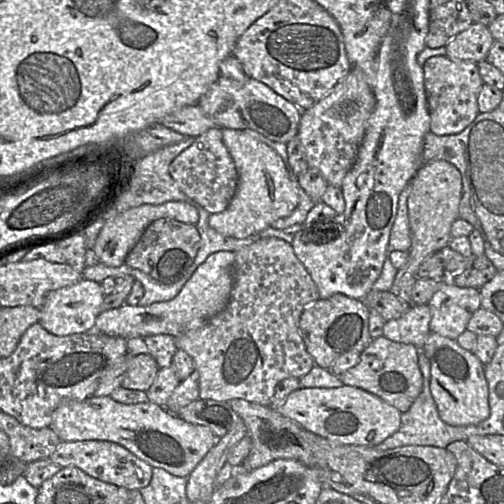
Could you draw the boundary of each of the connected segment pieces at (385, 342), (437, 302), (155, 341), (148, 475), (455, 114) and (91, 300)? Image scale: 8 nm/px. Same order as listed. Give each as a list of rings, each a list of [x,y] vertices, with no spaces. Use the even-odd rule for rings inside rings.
[[[384,336],[372,339],[360,353],[358,364],[337,376],[344,385],[369,392],[401,413],[409,410],[423,388],[423,377],[418,365],[420,350],[411,344],[391,341]]]
[[[445,280],[428,303],[430,331],[455,340],[463,333],[473,313],[481,307],[479,289],[461,288]]]
[[[157,334],[127,339],[126,356],[149,354],[156,360],[158,367],[162,369],[171,367],[173,356],[177,350],[175,337],[168,334]]]
[[[109,441],[61,442],[49,458],[60,467],[77,467],[93,478],[129,491],[139,491],[147,487],[152,479],[153,467],[123,446]]]
[[[447,56],[429,58],[422,66],[430,132],[438,136],[462,132],[478,115],[478,94],[484,82],[475,62],[451,60]]]
[[[81,278],[77,283],[51,291],[40,310],[41,326],[48,332],[57,336],[67,336],[76,333],[86,333],[95,325],[100,307],[105,295],[99,283]]]

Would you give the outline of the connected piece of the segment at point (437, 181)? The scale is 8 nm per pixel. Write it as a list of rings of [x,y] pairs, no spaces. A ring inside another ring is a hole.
[[[435,160],[424,163],[411,181],[411,192],[408,197],[408,217],[411,231],[411,246],[408,251],[407,262],[397,270],[392,293],[396,296],[400,288],[411,278],[416,278],[420,265],[431,255],[447,247],[451,240],[451,226],[459,218],[459,203],[462,196],[462,175],[459,170],[444,160]]]

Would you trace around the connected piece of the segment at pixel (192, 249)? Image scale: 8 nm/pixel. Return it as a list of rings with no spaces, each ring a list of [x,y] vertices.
[[[161,218],[148,225],[126,256],[125,263],[161,284],[173,284],[183,277],[193,263],[200,247],[200,240],[196,225],[186,224],[173,218]]]

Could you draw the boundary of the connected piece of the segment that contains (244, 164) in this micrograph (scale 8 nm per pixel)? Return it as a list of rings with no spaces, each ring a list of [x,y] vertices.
[[[225,128],[222,134],[223,142],[236,165],[238,185],[228,207],[220,213],[211,214],[208,223],[226,237],[243,239],[289,216],[297,207],[299,199],[292,188],[283,160],[274,149],[243,130]]]

